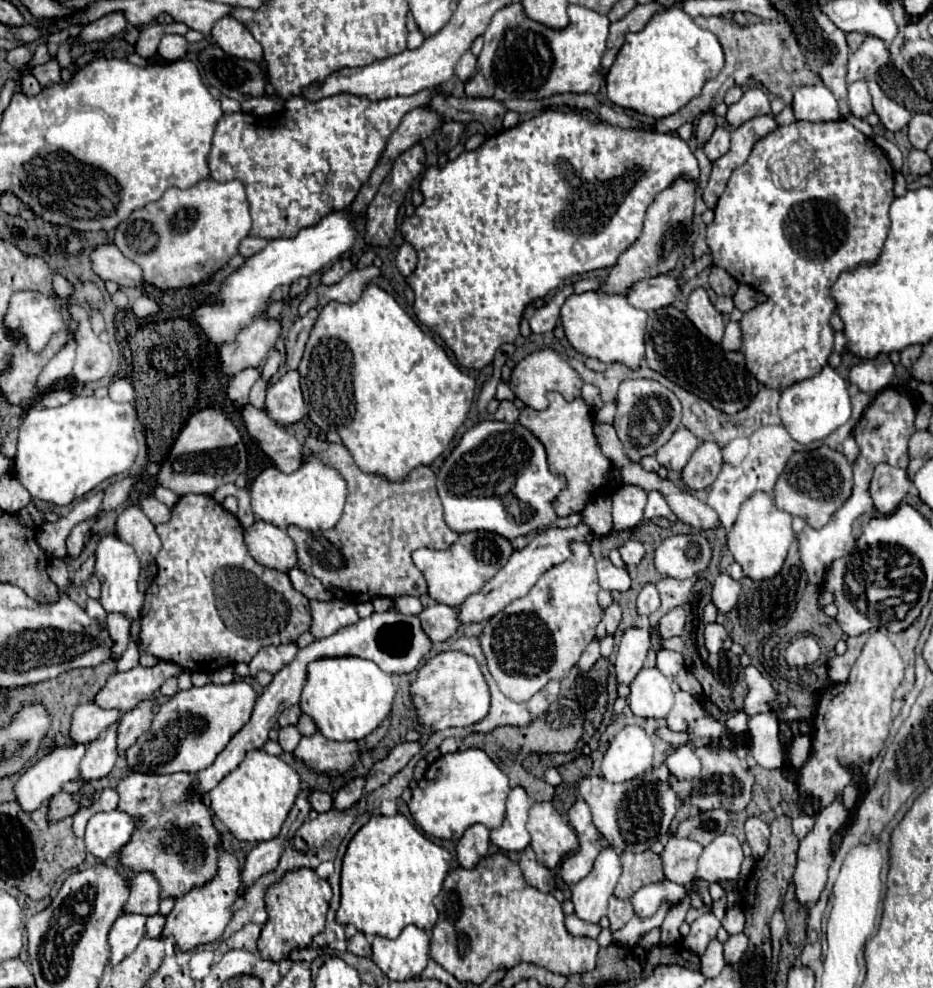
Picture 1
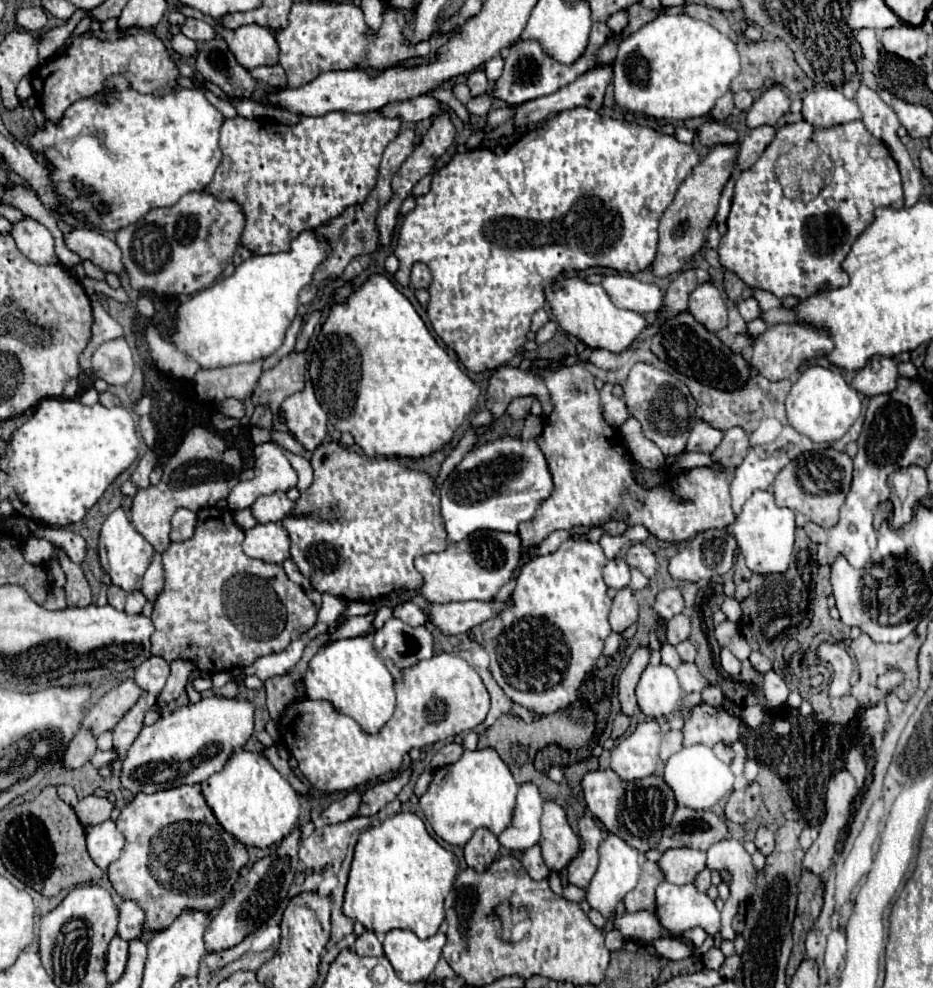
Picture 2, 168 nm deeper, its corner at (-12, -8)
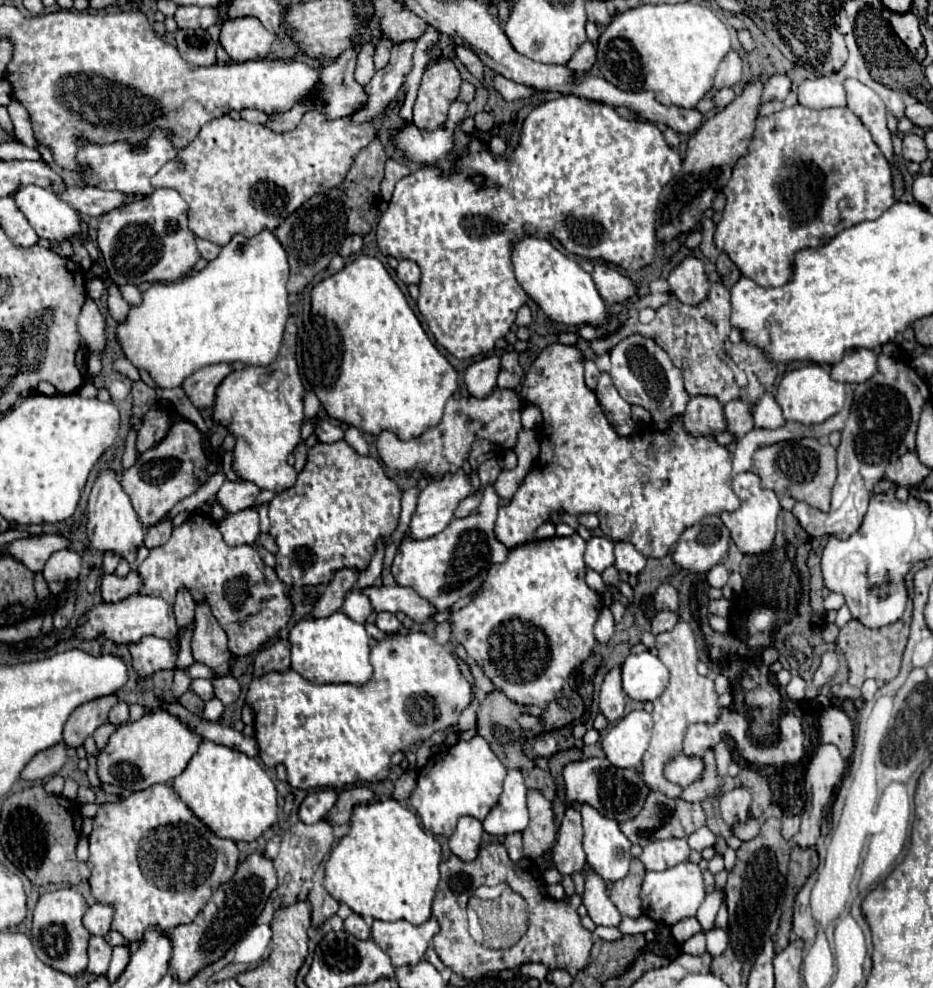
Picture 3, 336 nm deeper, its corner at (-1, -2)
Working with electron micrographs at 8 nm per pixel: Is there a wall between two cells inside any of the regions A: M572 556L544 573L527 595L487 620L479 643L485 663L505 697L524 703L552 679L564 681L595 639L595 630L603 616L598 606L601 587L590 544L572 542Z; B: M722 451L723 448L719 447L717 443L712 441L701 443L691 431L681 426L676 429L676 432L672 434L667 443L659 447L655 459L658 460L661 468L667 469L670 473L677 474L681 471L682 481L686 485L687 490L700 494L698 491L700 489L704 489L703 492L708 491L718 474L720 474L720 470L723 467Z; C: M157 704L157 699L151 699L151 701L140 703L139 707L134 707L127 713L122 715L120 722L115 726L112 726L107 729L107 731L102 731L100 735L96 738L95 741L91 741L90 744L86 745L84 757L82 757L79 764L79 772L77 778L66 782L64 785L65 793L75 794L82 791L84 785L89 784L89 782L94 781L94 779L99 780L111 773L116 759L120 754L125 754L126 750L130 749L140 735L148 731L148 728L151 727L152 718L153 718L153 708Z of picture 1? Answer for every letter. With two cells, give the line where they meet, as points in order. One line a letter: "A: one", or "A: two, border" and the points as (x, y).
A: one
B: two, border (701, 443), (693, 451), (681, 471)
C: two, border (116, 725), (116, 749), (119, 754)

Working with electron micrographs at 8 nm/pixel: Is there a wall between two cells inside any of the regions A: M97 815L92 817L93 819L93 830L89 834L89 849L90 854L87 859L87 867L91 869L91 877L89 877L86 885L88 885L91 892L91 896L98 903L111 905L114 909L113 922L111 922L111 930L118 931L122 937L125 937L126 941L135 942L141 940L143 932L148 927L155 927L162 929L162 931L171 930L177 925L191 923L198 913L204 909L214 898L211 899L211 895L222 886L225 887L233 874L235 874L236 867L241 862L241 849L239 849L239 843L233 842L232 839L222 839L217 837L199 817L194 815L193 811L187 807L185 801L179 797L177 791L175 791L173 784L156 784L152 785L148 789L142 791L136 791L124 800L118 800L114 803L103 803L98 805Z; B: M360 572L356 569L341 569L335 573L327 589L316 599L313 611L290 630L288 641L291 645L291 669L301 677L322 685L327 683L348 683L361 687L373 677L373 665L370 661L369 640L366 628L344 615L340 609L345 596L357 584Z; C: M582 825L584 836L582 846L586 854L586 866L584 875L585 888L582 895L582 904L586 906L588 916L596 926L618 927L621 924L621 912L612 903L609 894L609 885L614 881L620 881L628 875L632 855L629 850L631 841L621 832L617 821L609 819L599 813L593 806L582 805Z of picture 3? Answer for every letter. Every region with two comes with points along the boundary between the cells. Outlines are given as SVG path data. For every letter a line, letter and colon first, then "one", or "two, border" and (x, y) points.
A: one
B: two, border (340, 610), (336, 610), (324, 617), (310, 615)
C: two, border (587, 865), (592, 872), (608, 883)

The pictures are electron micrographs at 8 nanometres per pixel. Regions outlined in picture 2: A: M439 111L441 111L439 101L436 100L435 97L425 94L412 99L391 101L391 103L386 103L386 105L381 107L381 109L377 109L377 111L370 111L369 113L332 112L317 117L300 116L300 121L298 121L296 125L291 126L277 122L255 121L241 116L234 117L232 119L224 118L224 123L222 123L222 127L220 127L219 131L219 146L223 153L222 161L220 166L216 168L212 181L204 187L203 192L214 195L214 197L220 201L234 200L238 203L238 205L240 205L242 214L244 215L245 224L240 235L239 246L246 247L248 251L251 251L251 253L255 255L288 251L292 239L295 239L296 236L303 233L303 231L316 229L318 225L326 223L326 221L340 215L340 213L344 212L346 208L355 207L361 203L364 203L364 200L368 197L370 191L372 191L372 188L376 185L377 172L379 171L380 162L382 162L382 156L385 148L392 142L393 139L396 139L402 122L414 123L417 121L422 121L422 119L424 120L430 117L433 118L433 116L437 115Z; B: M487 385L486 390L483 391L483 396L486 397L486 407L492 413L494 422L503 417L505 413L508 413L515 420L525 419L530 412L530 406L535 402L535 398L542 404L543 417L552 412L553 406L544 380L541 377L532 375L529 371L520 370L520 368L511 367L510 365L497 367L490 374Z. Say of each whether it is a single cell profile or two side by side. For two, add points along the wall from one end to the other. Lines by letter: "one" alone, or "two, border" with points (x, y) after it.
A: two, border (377, 112), (384, 117), (396, 117), (401, 122)
B: two, border (534, 398), (530, 394), (516, 396), (507, 405), (507, 412)

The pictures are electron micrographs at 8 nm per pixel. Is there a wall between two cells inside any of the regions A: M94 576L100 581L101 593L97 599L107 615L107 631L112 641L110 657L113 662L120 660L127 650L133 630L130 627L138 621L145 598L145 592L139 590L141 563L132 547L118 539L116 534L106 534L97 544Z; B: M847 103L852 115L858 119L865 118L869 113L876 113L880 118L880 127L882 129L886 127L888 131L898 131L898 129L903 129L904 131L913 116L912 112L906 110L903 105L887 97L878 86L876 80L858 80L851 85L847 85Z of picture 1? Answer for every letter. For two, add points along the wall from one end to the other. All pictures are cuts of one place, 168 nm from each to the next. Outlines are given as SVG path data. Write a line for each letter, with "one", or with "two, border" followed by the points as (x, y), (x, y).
A: two, border (108, 614), (122, 614), (132, 623)
B: two, border (867, 80), (866, 83), (873, 111)

